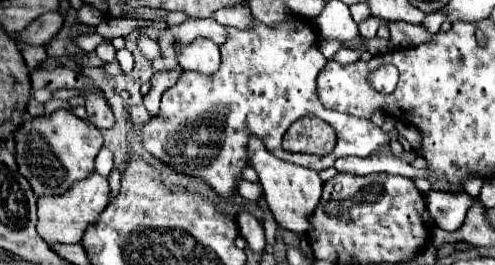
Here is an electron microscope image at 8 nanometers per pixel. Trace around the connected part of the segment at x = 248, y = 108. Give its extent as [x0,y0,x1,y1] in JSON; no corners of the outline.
[143,16,399,196]

